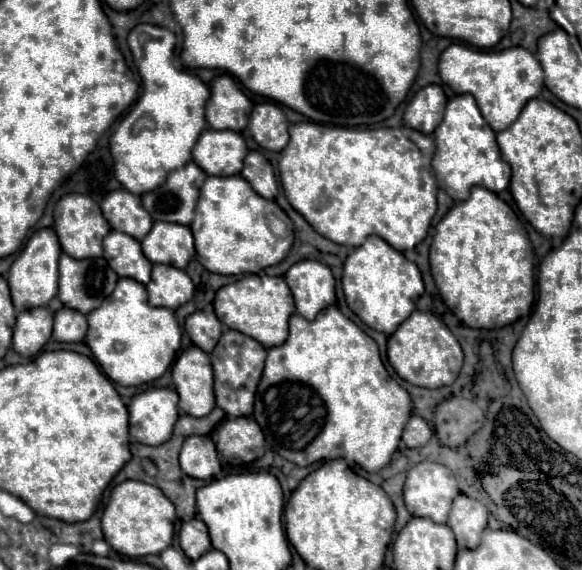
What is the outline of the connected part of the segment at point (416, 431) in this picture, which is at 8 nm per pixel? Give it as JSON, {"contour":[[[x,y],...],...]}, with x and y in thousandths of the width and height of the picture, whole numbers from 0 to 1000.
{"contour":[[[704,730],[691,761],[694,779],[701,786],[718,786],[718,782],[729,782],[739,772],[739,765],[742,765],[742,754],[735,751],[735,744],[722,730]]]}

